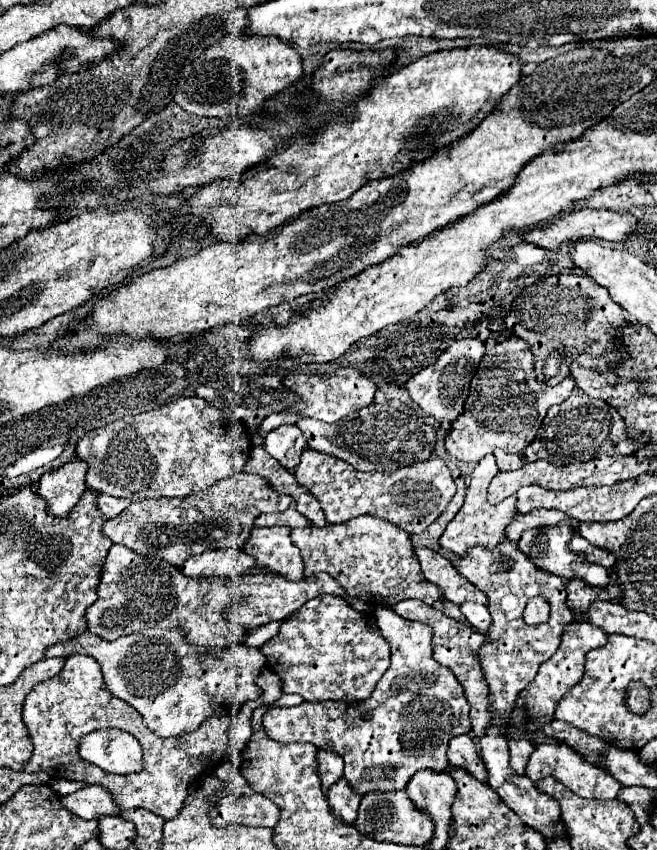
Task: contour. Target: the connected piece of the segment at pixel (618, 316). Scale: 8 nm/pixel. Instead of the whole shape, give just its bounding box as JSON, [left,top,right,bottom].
[504,275,624,365]

